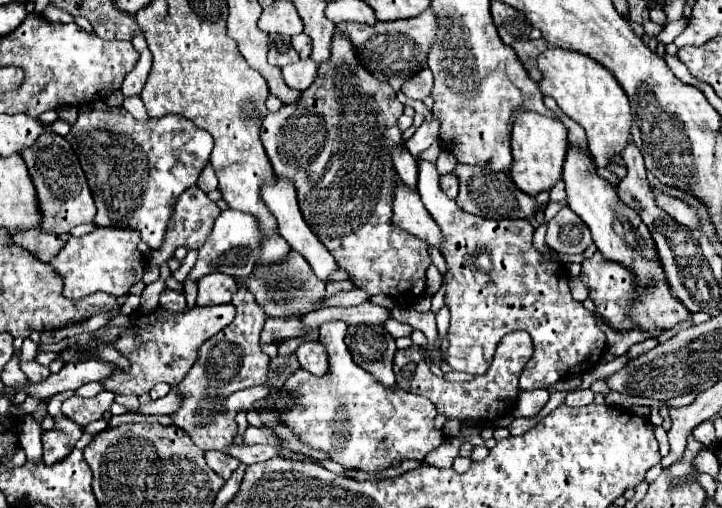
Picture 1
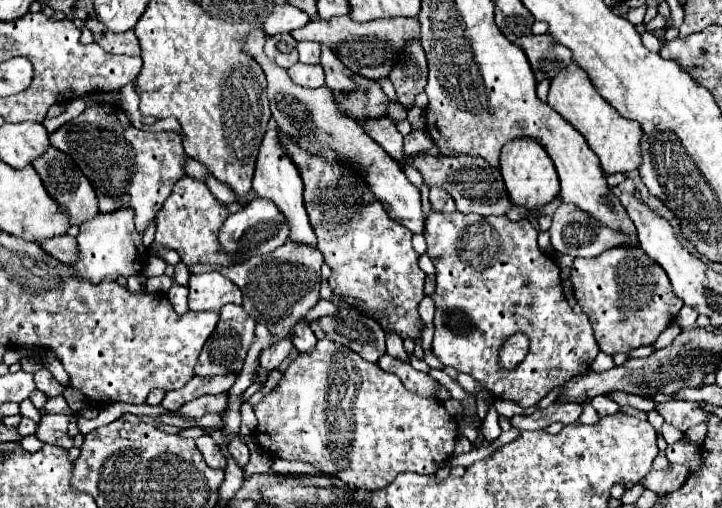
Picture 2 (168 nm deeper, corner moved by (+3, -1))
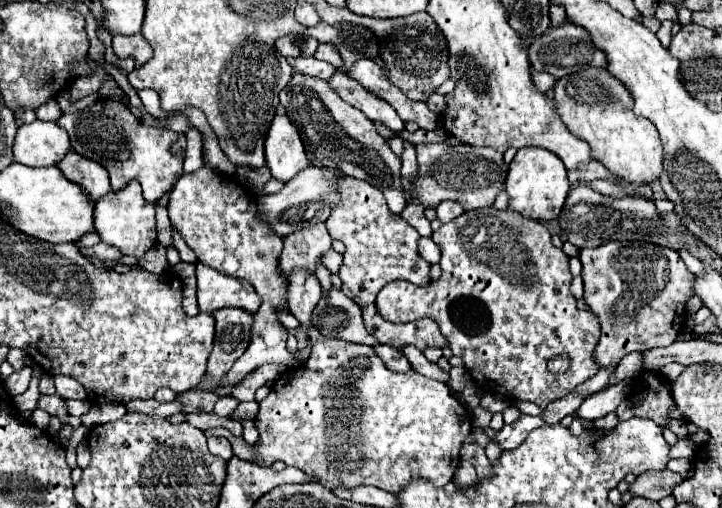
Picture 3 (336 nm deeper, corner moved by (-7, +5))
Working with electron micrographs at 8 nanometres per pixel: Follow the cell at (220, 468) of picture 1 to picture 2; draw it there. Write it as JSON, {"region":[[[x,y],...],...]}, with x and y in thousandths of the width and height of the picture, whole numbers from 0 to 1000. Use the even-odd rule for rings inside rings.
{"region":[[[277,858],[271,870],[274,870],[274,882],[291,921],[307,921],[307,925],[313,921],[313,902],[307,898],[302,874],[291,858]]]}

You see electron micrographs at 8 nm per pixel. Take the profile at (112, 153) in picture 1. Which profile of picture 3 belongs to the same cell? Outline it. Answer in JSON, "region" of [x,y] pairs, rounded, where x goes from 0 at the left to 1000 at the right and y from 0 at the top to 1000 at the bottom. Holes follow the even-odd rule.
{"region":[[[139,193],[133,205],[111,220],[86,224],[80,248],[86,248],[97,264],[100,295],[150,335],[155,374],[169,374],[177,358],[191,354],[202,398],[216,402],[230,378],[238,374],[244,354],[252,346],[255,311],[238,295],[249,264],[233,252],[202,248],[166,197]]]}

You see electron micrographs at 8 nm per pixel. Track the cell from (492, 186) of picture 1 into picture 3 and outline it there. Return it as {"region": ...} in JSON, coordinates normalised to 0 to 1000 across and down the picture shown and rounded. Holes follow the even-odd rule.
{"region":[[[618,280],[609,283],[582,283],[576,287],[582,350],[576,354],[576,386],[587,406],[604,409],[612,394],[632,394],[643,406],[643,413],[659,413],[681,406],[690,378],[698,374],[698,358],[704,346],[704,327],[695,303],[684,291],[657,291],[648,283],[623,287]]]}

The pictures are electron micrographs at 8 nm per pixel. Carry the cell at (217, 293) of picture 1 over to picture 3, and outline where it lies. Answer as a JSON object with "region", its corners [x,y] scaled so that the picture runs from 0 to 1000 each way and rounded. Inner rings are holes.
{"region":[[[271,520],[274,547],[274,602],[280,614],[299,614],[305,606],[327,602],[343,614],[360,606],[360,583],[343,551],[307,539],[283,520]]]}

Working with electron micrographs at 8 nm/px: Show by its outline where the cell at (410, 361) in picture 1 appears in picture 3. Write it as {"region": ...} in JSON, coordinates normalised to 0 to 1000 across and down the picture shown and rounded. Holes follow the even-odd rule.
{"region":[[[524,677],[524,681],[518,681],[518,689],[521,689],[521,697],[529,705],[529,713],[532,713],[540,728],[546,728],[546,732],[565,732],[565,728],[571,728],[568,713],[562,709],[562,701],[560,701],[554,689],[540,685],[540,681],[535,681],[535,677]]]}

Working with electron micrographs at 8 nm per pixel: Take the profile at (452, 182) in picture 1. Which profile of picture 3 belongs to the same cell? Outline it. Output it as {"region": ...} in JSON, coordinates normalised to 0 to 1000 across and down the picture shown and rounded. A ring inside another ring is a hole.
{"region":[[[618,394],[618,398],[609,398],[609,402],[607,402],[604,417],[607,417],[609,437],[623,437],[623,433],[629,433],[632,425],[637,425],[637,421],[643,417],[643,409],[640,409],[640,402],[634,402],[634,398]]]}

